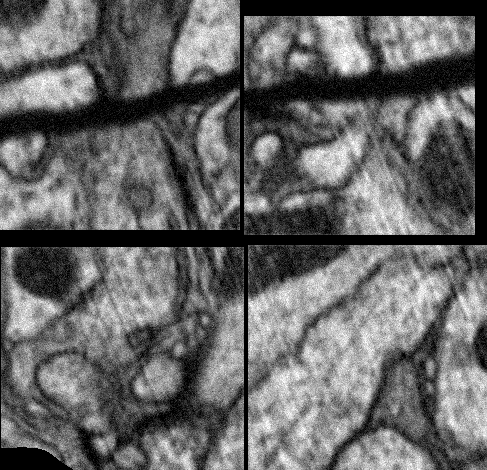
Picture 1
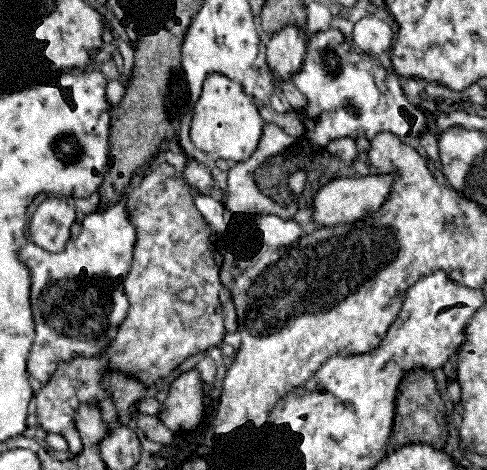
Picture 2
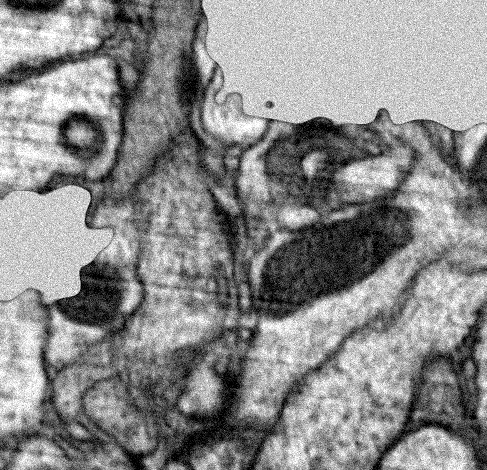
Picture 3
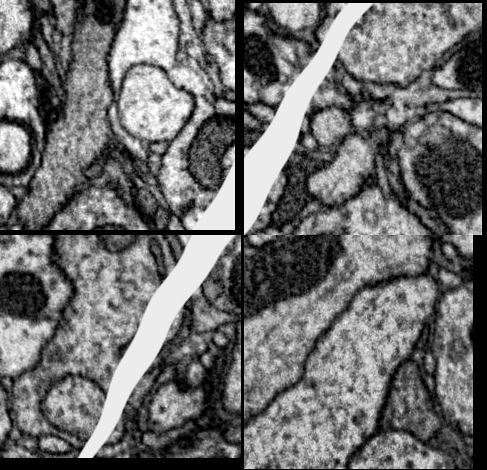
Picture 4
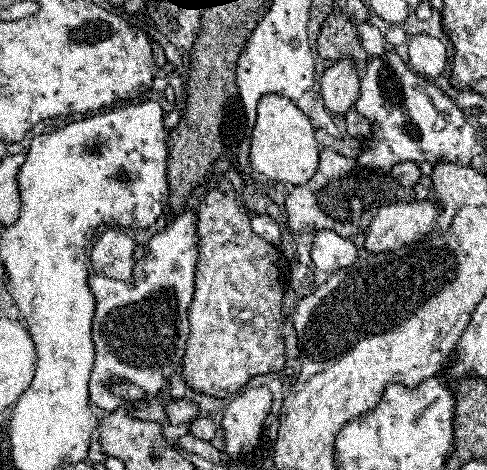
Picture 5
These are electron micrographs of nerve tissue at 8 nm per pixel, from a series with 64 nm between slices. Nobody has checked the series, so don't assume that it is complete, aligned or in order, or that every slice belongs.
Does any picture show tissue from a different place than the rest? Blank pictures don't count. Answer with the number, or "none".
none

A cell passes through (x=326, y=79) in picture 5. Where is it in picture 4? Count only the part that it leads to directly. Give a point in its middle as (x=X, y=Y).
(x=226, y=0)

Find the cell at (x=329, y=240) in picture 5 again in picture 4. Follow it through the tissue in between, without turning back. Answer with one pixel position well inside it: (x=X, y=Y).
(x=262, y=235)

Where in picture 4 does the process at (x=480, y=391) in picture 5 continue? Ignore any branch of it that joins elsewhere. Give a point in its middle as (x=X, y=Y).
(x=409, y=406)

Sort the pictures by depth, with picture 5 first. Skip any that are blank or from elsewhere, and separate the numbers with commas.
5, 2, 3, 1, 4

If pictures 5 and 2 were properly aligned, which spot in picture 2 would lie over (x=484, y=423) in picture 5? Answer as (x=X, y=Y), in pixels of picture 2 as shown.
(x=419, y=404)

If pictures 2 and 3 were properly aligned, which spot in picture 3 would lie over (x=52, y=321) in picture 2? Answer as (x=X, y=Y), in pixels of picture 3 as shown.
(x=67, y=306)

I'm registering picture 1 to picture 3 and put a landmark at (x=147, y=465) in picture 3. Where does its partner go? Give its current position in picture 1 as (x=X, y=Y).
(x=98, y=445)

